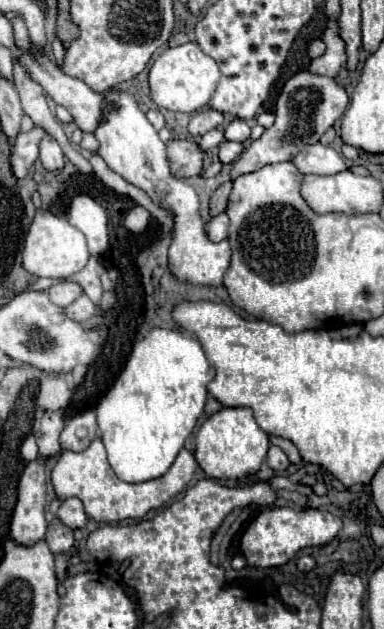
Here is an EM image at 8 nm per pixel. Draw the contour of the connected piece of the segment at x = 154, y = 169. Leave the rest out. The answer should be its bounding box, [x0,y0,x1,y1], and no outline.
[94,90,232,286]

